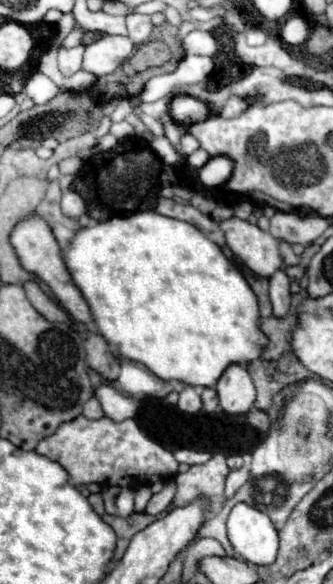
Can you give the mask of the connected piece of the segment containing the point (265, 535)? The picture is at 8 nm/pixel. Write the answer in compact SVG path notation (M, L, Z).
M236 504L228 516L228 538L236 554L256 566L266 566L276 560L278 534L270 518L248 506Z

